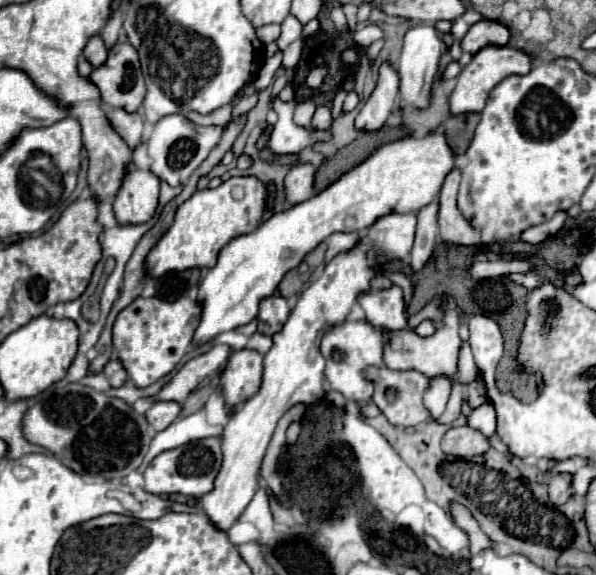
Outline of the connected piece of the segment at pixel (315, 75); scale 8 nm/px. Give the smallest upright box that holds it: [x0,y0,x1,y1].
[305,64,327,90]

